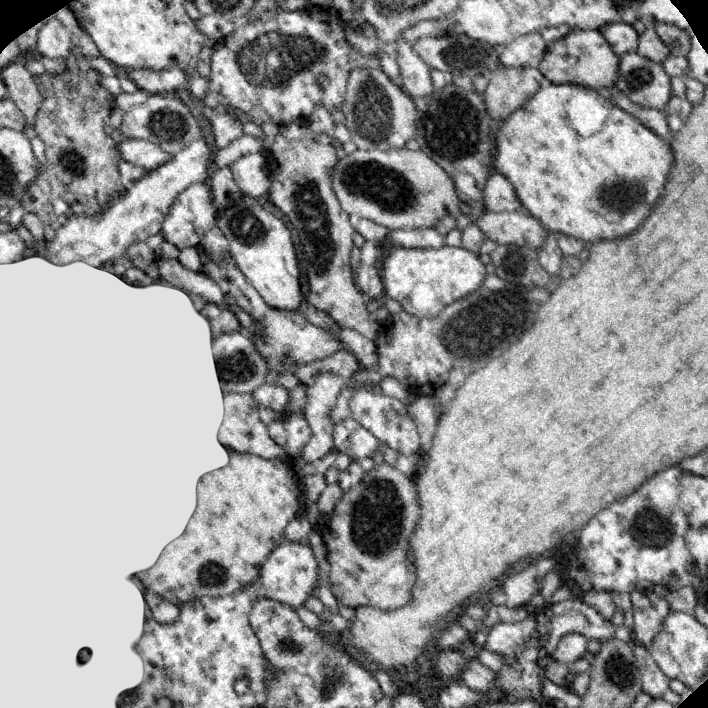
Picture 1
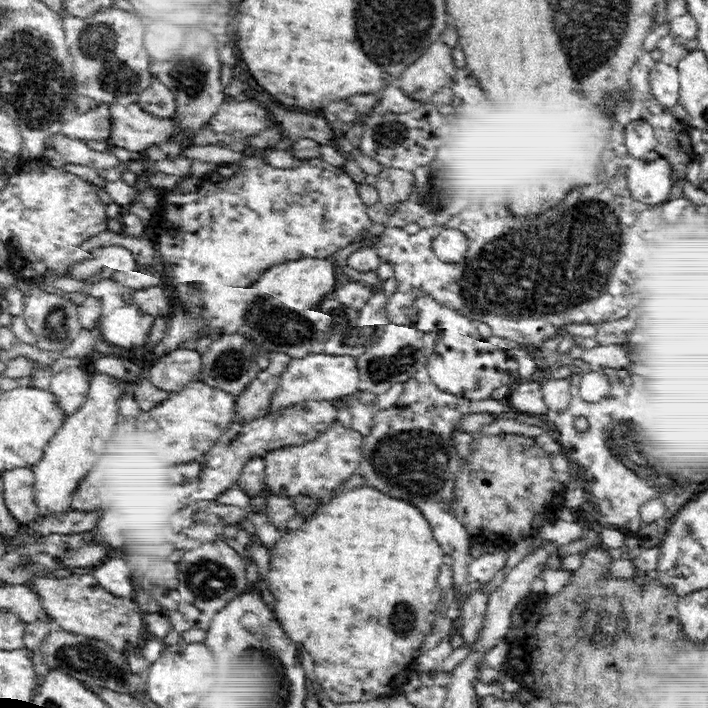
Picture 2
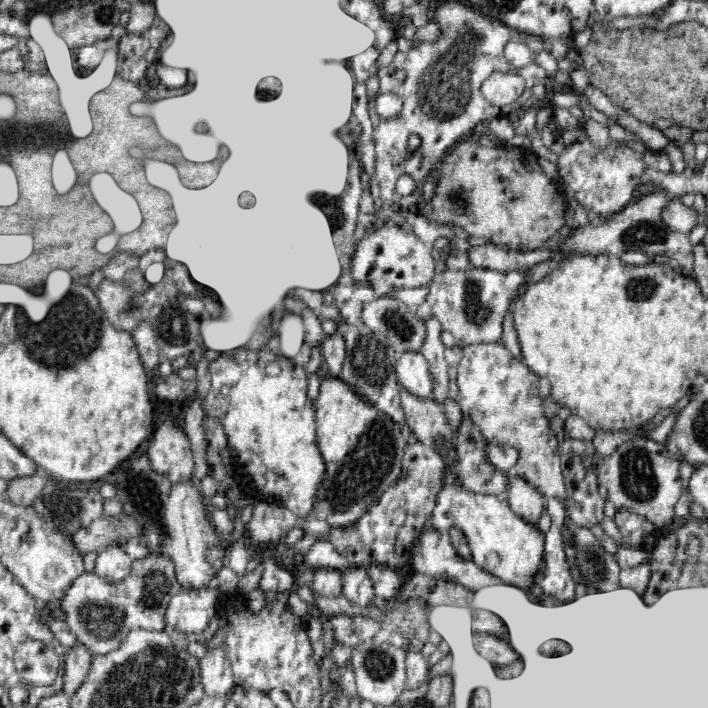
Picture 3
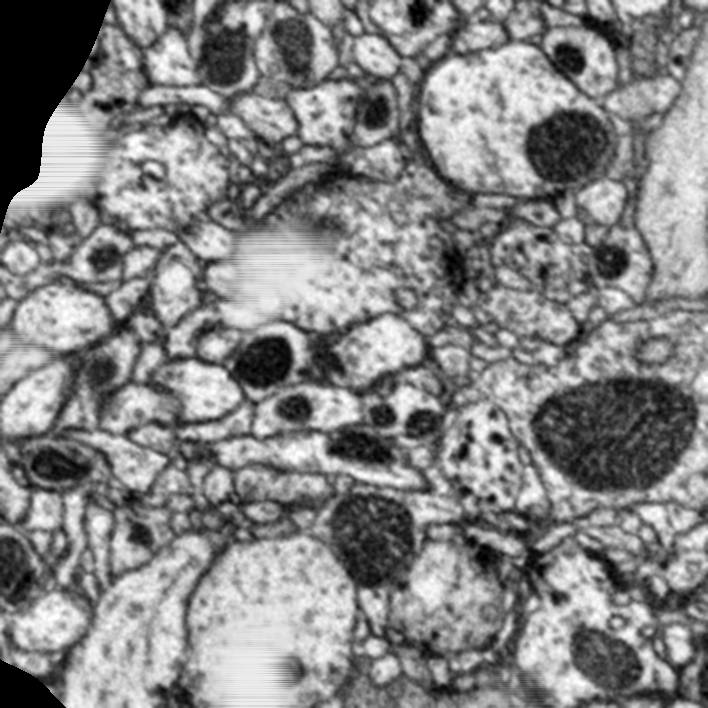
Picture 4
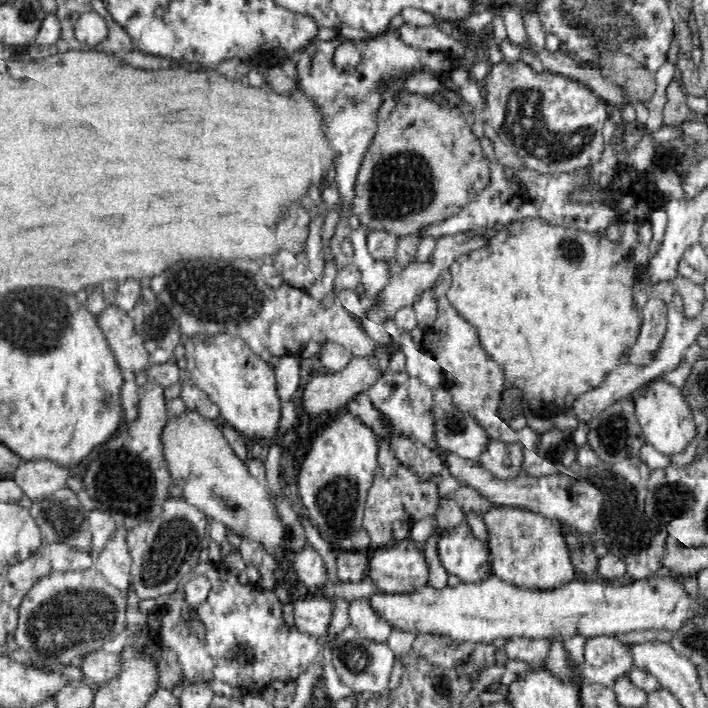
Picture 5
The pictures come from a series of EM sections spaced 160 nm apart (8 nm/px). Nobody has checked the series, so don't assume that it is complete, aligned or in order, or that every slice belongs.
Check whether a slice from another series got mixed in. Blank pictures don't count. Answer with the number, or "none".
none

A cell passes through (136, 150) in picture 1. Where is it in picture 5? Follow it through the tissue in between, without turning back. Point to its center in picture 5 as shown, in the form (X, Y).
(362, 618)

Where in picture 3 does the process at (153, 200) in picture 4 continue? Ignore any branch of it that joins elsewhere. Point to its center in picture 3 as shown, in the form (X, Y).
(268, 649)

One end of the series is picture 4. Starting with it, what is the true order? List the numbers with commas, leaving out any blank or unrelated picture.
4, 2, 3, 5, 1

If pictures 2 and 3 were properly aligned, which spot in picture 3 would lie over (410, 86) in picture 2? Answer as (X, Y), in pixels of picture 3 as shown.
(123, 314)

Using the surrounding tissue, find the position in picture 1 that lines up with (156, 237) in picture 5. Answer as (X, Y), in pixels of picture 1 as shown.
(568, 336)

